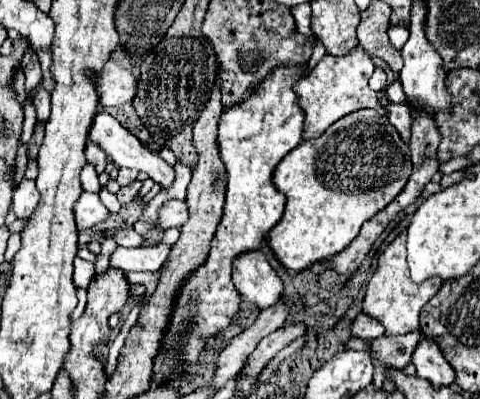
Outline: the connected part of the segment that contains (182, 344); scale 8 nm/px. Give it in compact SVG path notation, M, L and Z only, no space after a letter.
M308 63L286 67L280 65L268 75L268 79L252 85L248 99L222 111L218 125L218 149L228 171L224 215L214 233L206 263L192 273L178 293L172 319L188 319L184 325L186 331L168 331L164 335L162 347L154 361L154 381L166 381L168 373L186 367L186 363L196 363L206 345L206 337L228 329L240 309L240 293L232 285L232 259L248 249L260 249L262 241L266 239L264 235L280 221L284 213L286 197L274 187L272 173L280 159L302 143L304 111L298 107L298 97L292 85L298 77L308 73L306 69Z

